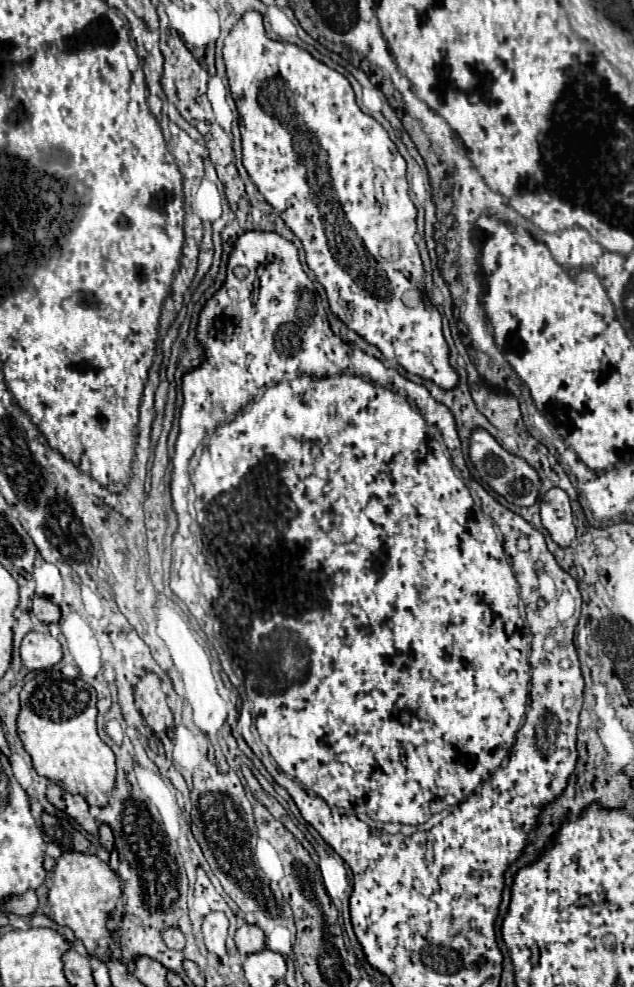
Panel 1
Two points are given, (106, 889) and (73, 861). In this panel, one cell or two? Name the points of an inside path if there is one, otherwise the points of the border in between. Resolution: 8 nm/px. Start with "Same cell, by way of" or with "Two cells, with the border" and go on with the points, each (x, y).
Same cell, by way of (94, 865)

